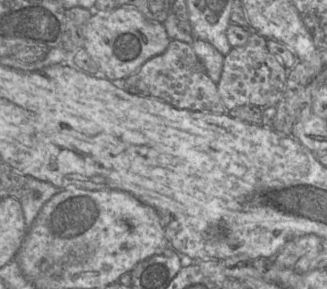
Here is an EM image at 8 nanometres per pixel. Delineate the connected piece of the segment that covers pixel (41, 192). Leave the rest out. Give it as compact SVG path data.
M26 176L27 192L18 201L21 204L26 232L31 227L42 206L52 198L59 189L49 182Z

